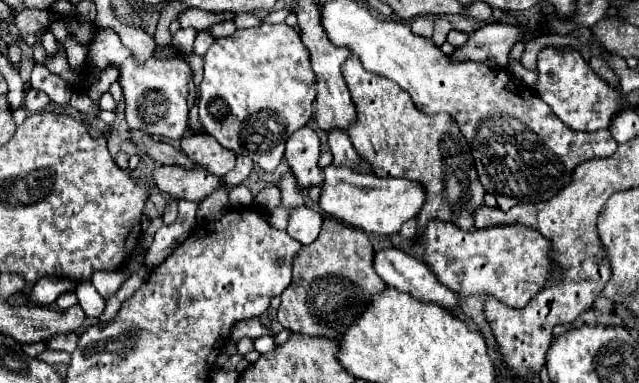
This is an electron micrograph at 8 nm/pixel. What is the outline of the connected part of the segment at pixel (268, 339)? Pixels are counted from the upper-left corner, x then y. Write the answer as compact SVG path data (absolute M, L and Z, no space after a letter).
M263 336L263 338L257 338L253 340L255 344L255 350L259 354L265 354L265 352L273 352L275 350L275 338L273 336Z

